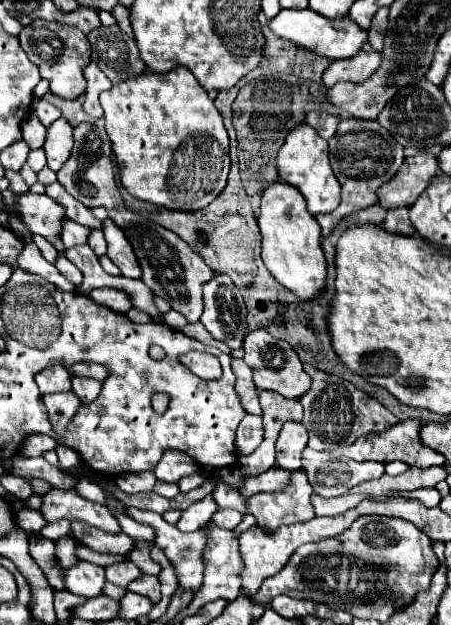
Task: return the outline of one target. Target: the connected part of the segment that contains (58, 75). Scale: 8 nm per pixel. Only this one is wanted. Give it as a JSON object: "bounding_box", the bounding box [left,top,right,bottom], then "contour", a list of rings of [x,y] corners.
{"bounding_box":[19,19,91,99],"contour":[[[35,19],[31,25],[23,27],[19,35],[21,47],[27,53],[27,57],[39,67],[39,73],[43,79],[51,83],[51,93],[61,99],[77,99],[85,93],[85,77],[83,69],[91,63],[91,47],[87,41],[87,35],[71,25],[61,23],[49,23],[43,19]]]}

